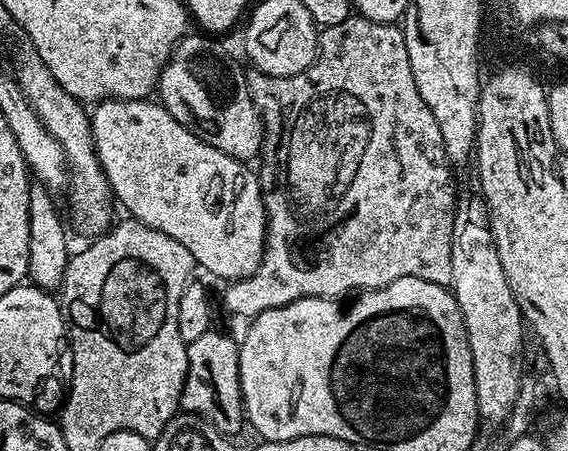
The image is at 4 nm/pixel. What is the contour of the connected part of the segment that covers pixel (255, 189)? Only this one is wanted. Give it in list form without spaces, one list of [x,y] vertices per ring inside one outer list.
[[[153,99],[144,100],[99,100],[93,105],[90,112],[90,125],[92,126],[92,138],[96,146],[98,160],[110,182],[111,193],[116,197],[117,203],[127,208],[129,215],[135,220],[144,222],[144,226],[152,226],[152,230],[160,230],[160,234],[168,234],[168,238],[176,238],[180,246],[188,249],[192,254],[195,265],[214,276],[219,276],[222,282],[245,280],[262,265],[262,253],[266,251],[266,206],[262,201],[262,188],[258,185],[258,178],[253,167],[247,166],[243,161],[232,158],[216,146],[204,142],[192,130],[188,130],[176,118],[172,118],[170,110],[161,102]]]

